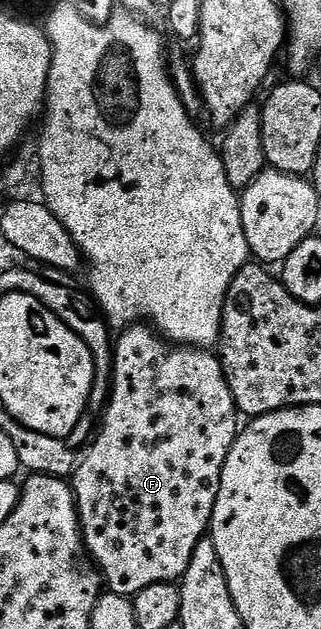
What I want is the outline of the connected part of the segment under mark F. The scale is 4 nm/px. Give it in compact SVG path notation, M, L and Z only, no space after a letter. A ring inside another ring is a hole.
M132 325L120 335L123 336L120 339L118 336L113 343L115 369L111 376L111 398L102 412L103 424L100 425L91 448L76 462L69 486L75 492L75 508L79 511L79 531L83 534L83 546L90 562L97 568L106 590L112 595L133 597L141 593L141 589L149 589L149 585L182 580L195 546L208 534L219 478L229 457L229 449L241 430L241 415L236 408L235 398L231 396L227 378L223 376L223 367L210 350L172 345L147 325Z

